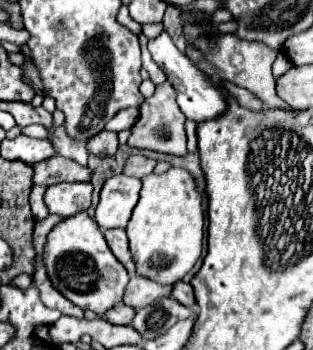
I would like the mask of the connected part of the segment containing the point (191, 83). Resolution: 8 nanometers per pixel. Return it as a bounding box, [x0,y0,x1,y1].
[148,32,228,122]

